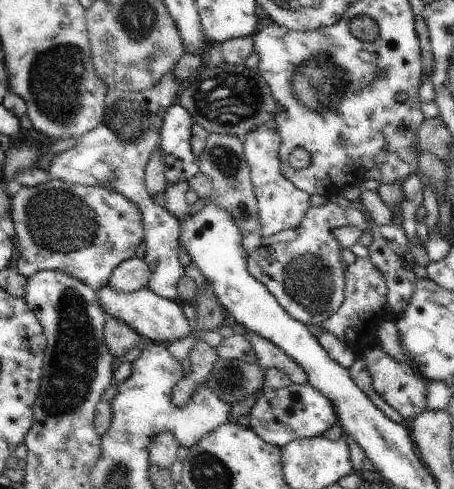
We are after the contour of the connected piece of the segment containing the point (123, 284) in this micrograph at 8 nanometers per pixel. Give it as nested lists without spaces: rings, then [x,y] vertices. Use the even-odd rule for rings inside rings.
[[[137,255],[120,263],[109,278],[108,286],[117,292],[136,292],[148,285],[151,272],[147,262]]]

